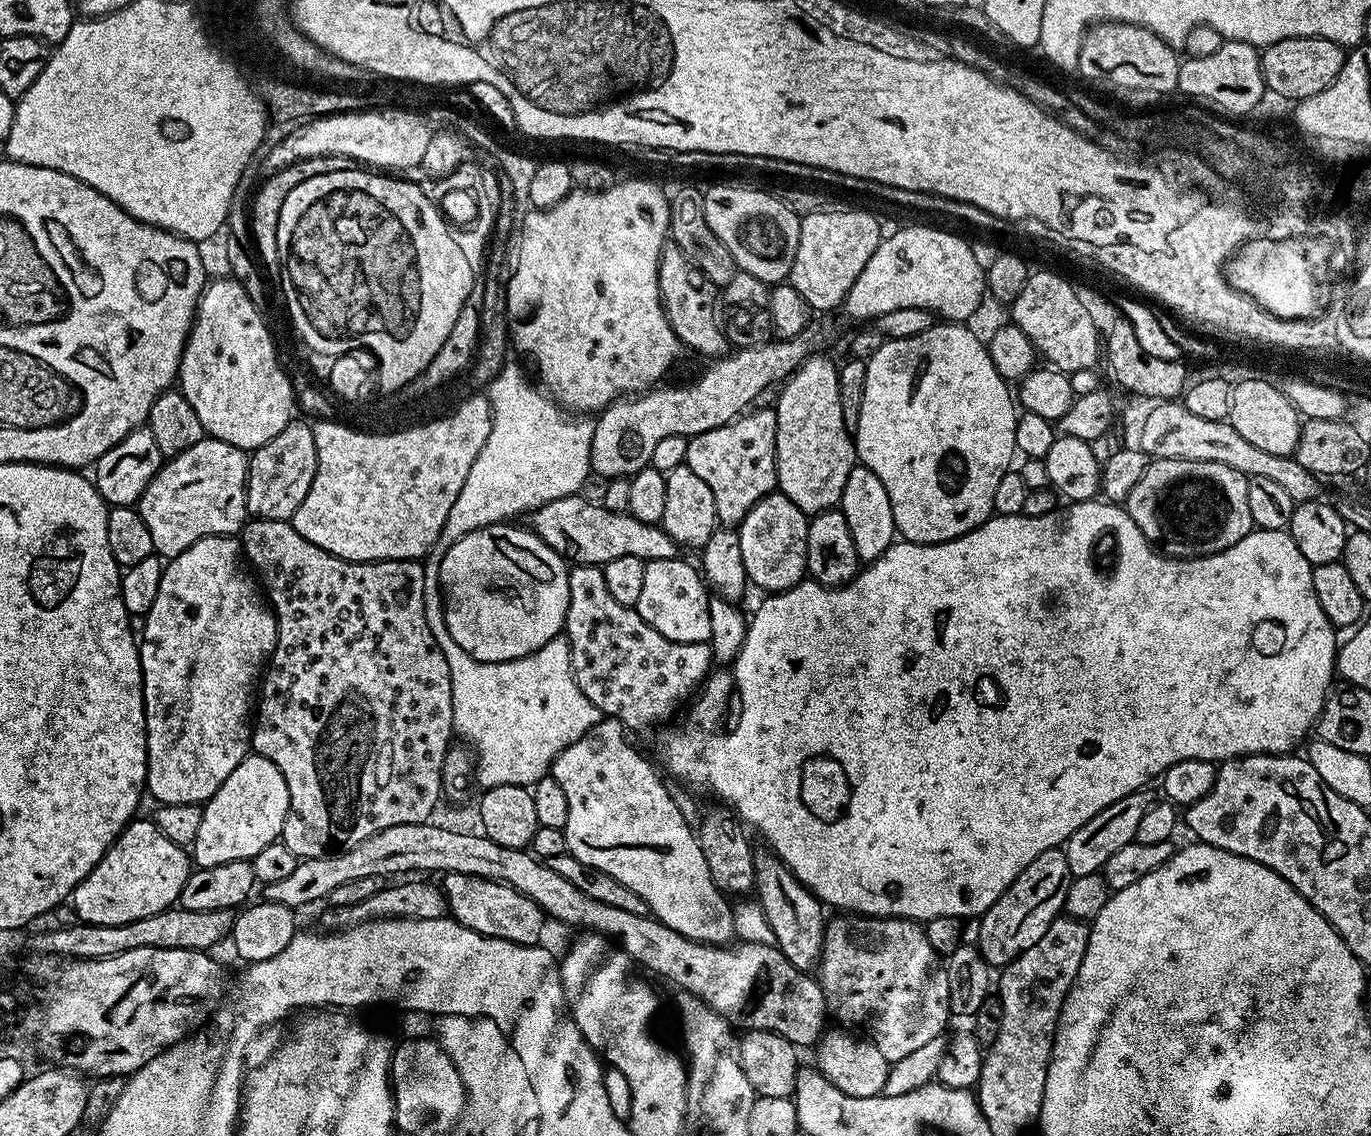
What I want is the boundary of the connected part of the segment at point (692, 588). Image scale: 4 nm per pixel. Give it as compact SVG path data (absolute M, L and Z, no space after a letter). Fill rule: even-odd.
M683 558L675 560L649 560L644 565L645 576L642 577L642 595L638 597L635 604L636 613L641 616L662 638L670 638L674 642L708 642L711 641L710 634L710 610L708 609L709 589L702 579L701 573L696 572L687 564Z

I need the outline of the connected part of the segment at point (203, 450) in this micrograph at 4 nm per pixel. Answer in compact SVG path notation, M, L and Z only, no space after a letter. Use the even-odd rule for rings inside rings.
M205 438L202 442L198 442L198 446L190 446L190 450L161 464L150 486L146 486L138 505L142 522L146 522L146 530L150 530L153 549L161 557L171 558L182 554L194 542L207 536L236 536L250 516L248 462L249 457L245 449L230 446L230 442Z

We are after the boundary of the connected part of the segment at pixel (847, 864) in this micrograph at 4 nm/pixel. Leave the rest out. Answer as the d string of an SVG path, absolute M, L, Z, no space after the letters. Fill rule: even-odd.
M1097 498L1072 502L1064 507L1046 513L1042 517L1030 517L1025 514L1017 516L996 514L982 526L978 526L975 532L967 532L965 536L959 536L957 540L947 540L941 544L893 542L877 560L871 561L851 582L843 584L841 588L827 588L825 584L817 584L815 580L808 578L795 584L793 588L764 598L760 609L754 614L751 613L746 642L732 661L730 670L713 671L699 693L700 700L699 696L693 699L690 704L692 709L688 713L687 711L683 713L684 725L681 728L672 729L663 736L660 748L664 751L664 764L668 767L669 774L684 784L692 783L696 788L712 787L713 794L721 796L724 799L721 801L731 808L749 829L757 828L764 835L765 842L769 844L765 845L811 890L812 895L820 901L821 905L829 909L830 907L840 908L836 910L869 918L927 922L939 916L957 918L983 916L986 910L990 910L990 906L994 906L994 902L998 902L1000 895L1016 881L1018 874L1022 874L1022 870L1026 870L1026 866L1030 866L1030 862L1038 858L1038 854L1051 848L1061 847L1072 837L1074 830L1090 822L1090 818L1094 818L1094 814L1101 812L1107 804L1118 802L1118 798L1126 798L1126 794L1134 794L1147 789L1148 783L1155 776L1156 779L1163 777L1164 772L1170 770L1170 766L1174 766L1174 762L1183 760L1223 762L1235 760L1238 756L1279 756L1299 749L1296 747L1303 742L1304 735L1308 731L1310 733L1313 731L1320 712L1324 708L1324 701L1327 700L1330 689L1333 687L1332 676L1334 677L1336 672L1338 639L1336 640L1337 629L1326 618L1316 597L1312 577L1314 566L1296 545L1291 531L1257 527L1246 538L1242 538L1242 542L1221 552L1199 558L1173 558L1161 554L1153 547L1142 534L1142 530L1138 530L1134 518L1130 518L1130 514L1119 503L1105 502ZM1104 528L1112 528L1112 532L1120 536L1120 548L1124 548L1124 556L1120 556L1120 568L1116 568L1116 576L1111 576L1109 572L1106 576L1096 576L1096 572L1092 572L1092 540L1096 540L1096 532L1104 532ZM1054 587L1068 602L1066 608L1052 602L1048 590Z

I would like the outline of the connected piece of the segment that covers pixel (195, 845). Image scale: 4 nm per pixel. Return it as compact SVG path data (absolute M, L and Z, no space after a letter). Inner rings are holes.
M249 754L244 757L234 770L218 786L218 790L203 805L202 822L198 825L198 834L190 845L190 856L196 868L218 866L222 862L235 860L251 861L265 846L277 843L282 837L282 826L286 822L286 814L290 806L290 790L286 790L286 778L282 778L282 770L270 762L270 758Z

